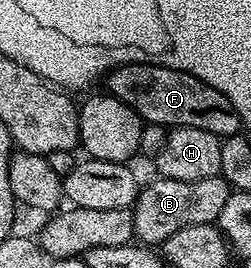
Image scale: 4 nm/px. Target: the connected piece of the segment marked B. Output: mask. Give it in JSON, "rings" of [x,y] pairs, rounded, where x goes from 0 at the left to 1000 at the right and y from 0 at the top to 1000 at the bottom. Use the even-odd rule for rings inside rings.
{"rings":[[[880,653],[805,664],[789,679],[709,679],[705,672],[622,664],[610,687],[590,687],[578,701],[570,690],[554,705],[538,765],[526,776],[538,892],[578,918],[637,918],[649,914],[661,888],[677,888],[677,873],[693,873],[741,843],[861,836],[884,799],[884,769],[900,769],[912,713],[916,690]]]}

